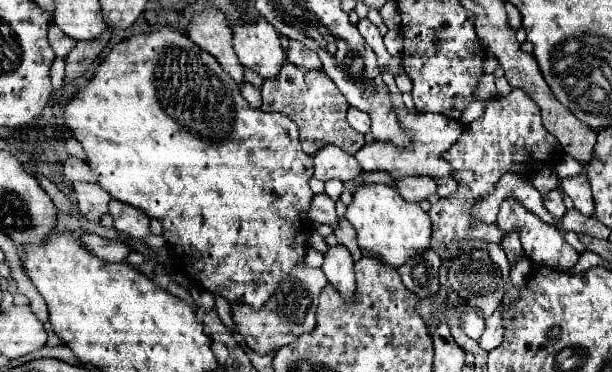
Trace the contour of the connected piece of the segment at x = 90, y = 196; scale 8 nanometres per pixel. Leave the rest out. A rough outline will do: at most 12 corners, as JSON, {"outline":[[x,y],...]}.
{"outline":[[78,182],[74,194],[88,220],[108,212],[112,196],[98,184]]}

